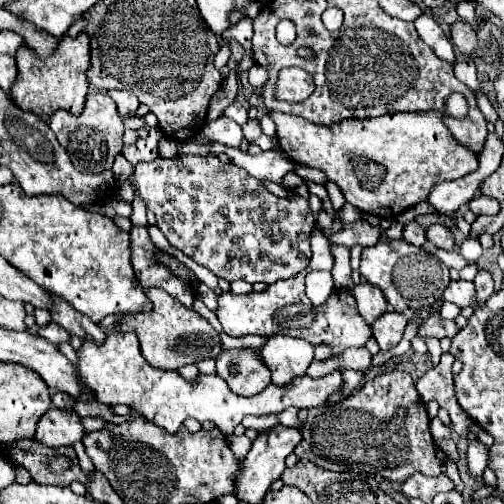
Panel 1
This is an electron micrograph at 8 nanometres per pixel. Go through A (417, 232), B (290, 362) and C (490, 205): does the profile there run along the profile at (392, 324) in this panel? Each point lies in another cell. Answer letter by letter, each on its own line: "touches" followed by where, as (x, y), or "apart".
A: apart
B: apart
C: apart

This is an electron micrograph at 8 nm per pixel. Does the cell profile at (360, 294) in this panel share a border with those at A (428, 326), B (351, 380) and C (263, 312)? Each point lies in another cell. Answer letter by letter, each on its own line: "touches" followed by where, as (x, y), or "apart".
A: apart
B: apart
C: touches (357, 309)

